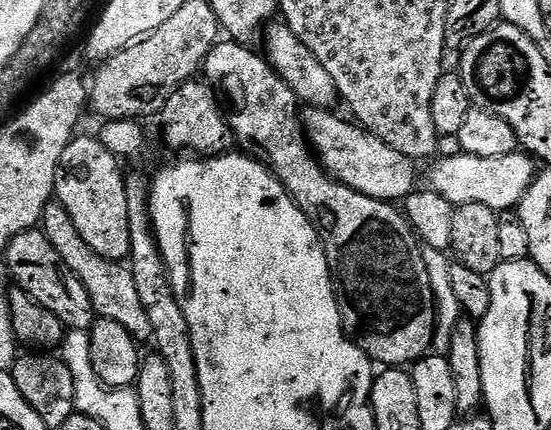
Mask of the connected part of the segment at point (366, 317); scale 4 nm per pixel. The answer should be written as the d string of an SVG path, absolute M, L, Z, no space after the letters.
M222 40L212 48L212 52L208 52L204 63L207 79L226 78L226 94L234 105L234 114L232 110L229 115L234 141L249 157L262 163L280 180L294 203L314 226L330 265L330 277L334 279L334 292L338 296L338 309L342 311L342 325L346 327L347 338L370 357L371 363L379 367L409 367L431 353L435 331L434 298L422 255L424 246L411 228L410 219L397 205L372 200L372 196L364 196L327 174L306 141L297 96L265 57L259 51L257 54L250 49L254 48L241 42Z

